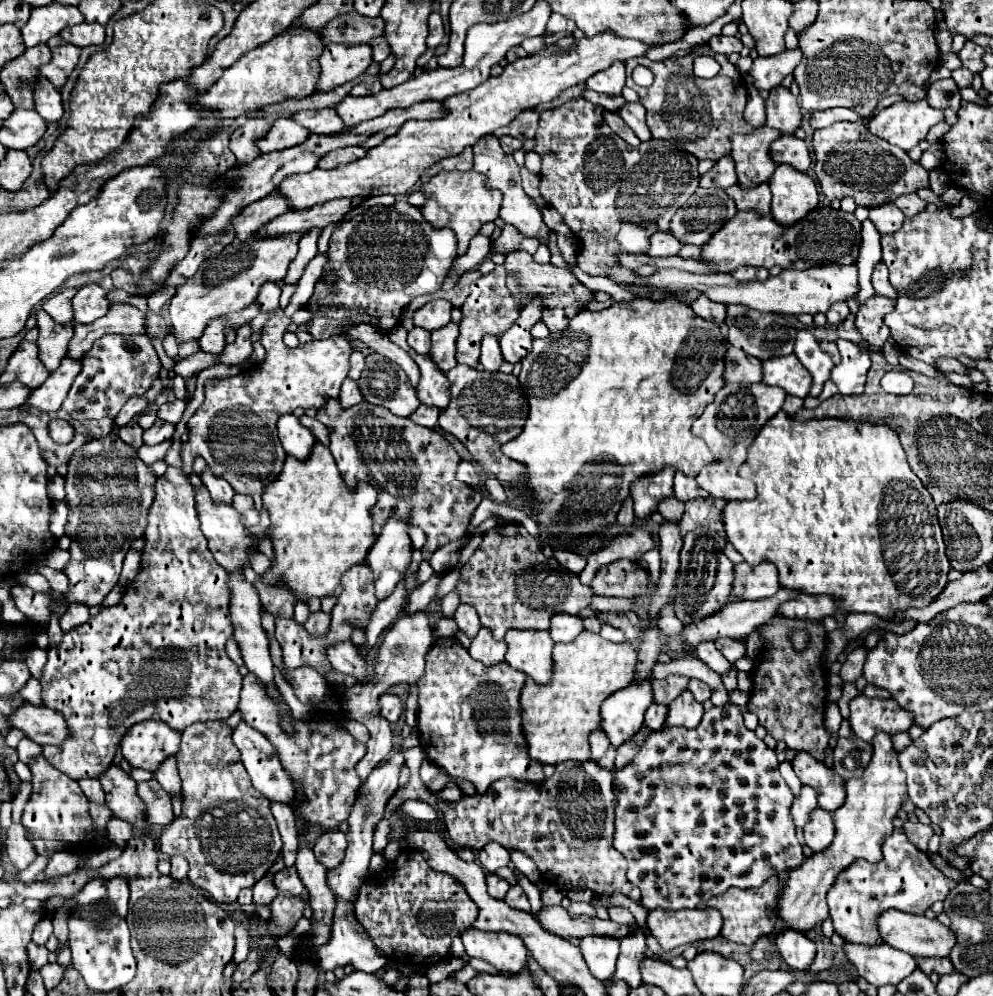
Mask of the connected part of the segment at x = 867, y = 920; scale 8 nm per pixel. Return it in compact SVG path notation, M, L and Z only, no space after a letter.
M894 830L894 834L884 842L882 854L883 858L878 863L858 859L850 864L850 868L841 872L834 886L828 890L828 906L834 930L848 942L882 942L876 926L876 918L882 910L898 908L910 914L924 914L934 902L944 900L944 896L956 886L954 880L946 878L938 868L934 868L928 854L910 844L904 830Z

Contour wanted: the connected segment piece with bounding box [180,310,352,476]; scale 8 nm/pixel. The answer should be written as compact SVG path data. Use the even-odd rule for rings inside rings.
M282 310L276 312L274 318L268 320L268 324L262 328L262 346L266 348L264 362L256 364L254 368L244 370L246 374L238 374L226 380L208 380L204 386L204 402L194 412L194 416L188 420L188 444L182 446L182 470L184 474L192 474L194 458L202 456L206 464L214 470L214 474L222 476L226 474L228 466L244 466L244 464L256 464L256 462L274 462L280 464L286 458L286 452L278 440L276 434L276 422L282 414L293 413L297 408L322 408L326 396L338 396L342 380L348 376L350 370L350 354L352 346L344 336L332 336L328 340L312 340L306 344L300 344L296 348L288 348L282 342L282 336L286 334L290 326L290 320L284 316Z

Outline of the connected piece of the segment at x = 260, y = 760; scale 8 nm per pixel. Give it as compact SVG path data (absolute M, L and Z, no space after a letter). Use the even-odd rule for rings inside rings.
M244 722L234 728L232 740L242 754L242 762L250 774L252 786L270 800L292 802L294 786L288 774L282 770L274 746L260 732L256 732L256 728Z

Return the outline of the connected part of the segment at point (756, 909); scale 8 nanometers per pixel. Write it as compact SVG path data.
M772 876L760 888L748 888L748 890L728 888L728 892L708 900L708 906L714 906L716 910L720 910L720 914L724 918L724 926L722 926L720 934L726 940L744 944L744 946L752 946L760 936L768 936L774 930L776 912L772 912L772 910L776 906L778 894L780 894L780 880L778 880L778 876Z

